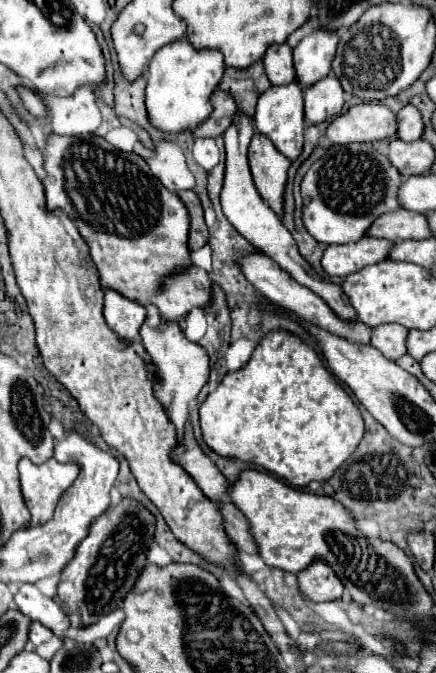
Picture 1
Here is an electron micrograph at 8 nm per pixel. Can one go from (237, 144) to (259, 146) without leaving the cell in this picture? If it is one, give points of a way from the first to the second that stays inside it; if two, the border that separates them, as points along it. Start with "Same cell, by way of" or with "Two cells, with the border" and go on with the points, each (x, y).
Two cells, with the border (256, 130), (248, 148), (250, 172), (252, 173), (258, 194), (281, 219)

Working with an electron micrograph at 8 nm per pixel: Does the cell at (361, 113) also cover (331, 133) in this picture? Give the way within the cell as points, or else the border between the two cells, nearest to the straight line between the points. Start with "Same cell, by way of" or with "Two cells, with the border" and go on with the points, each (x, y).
Same cell, by way of (346, 127)

